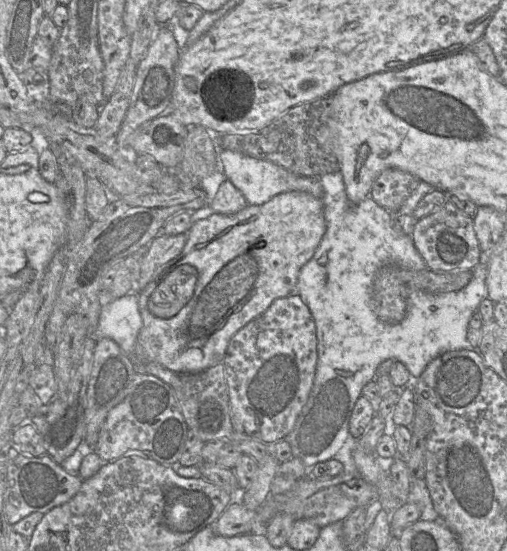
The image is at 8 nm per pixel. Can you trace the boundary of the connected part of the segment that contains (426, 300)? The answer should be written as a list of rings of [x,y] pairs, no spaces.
[[[340,170],[324,174],[323,176],[321,176],[320,180],[323,187],[322,202],[323,202],[324,216],[326,221],[326,232],[320,244],[318,245],[313,257],[305,265],[302,266],[296,287],[296,293],[298,293],[301,296],[302,300],[309,308],[315,323],[316,335],[317,335],[318,360],[317,360],[315,379],[309,398],[300,416],[298,417],[293,430],[284,439],[290,444],[293,458],[300,459],[307,468],[312,468],[317,463],[333,459],[333,457],[345,444],[351,443],[350,432],[349,432],[349,421],[352,415],[353,408],[358,398],[362,395],[363,387],[368,382],[376,378],[376,369],[378,365],[382,363],[384,360],[395,359],[398,362],[402,362],[411,373],[412,378],[417,379],[423,373],[427,365],[437,356],[447,351],[461,350],[461,349],[476,349],[473,346],[471,346],[467,340],[467,330],[471,316],[473,315],[473,313],[475,313],[478,310],[481,301],[487,297],[486,279],[488,275],[487,260],[485,260],[485,255],[483,254],[483,260],[481,260],[472,269],[473,276],[469,281],[469,283],[464,288],[458,291],[452,291],[447,293],[425,293],[422,291],[415,291],[410,295],[408,299],[408,311],[406,317],[400,323],[389,325],[381,322],[371,308],[372,287],[376,272],[385,265],[398,265],[405,269],[420,271],[428,269],[426,262],[424,261],[424,259],[416,249],[412,236],[406,235],[404,233],[402,233],[401,235],[397,235],[393,231],[393,229],[391,228],[391,213],[389,211],[379,206],[369,196],[357,204],[354,204],[349,201],[345,190],[343,175]]]

